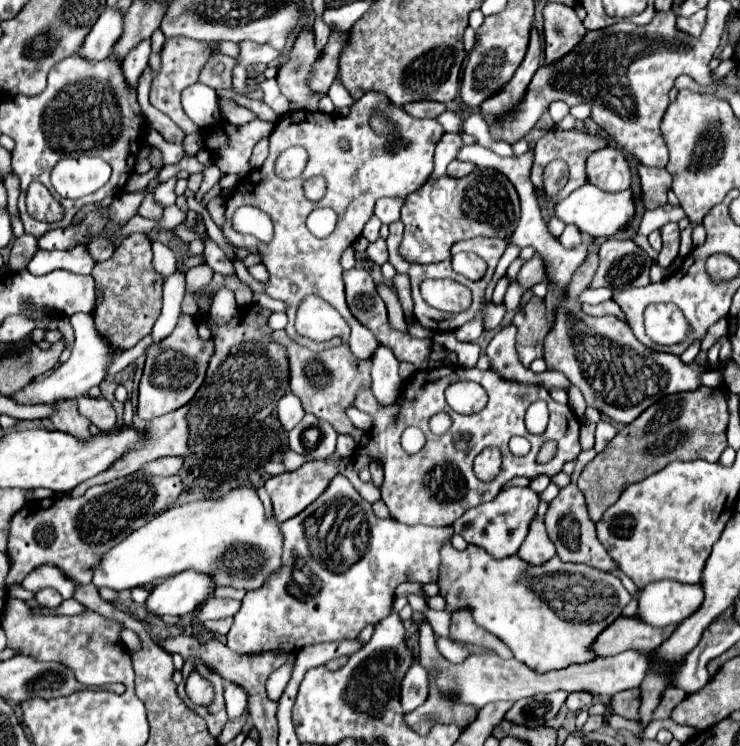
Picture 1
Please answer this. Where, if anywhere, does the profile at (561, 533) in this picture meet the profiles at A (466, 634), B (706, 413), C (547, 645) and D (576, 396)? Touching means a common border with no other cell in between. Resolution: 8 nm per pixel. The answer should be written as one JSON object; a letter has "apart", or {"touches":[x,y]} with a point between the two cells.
{"A":"apart","B":{"touches":[585,503]},"C":{"touches":[584,564]},"D":"apart"}

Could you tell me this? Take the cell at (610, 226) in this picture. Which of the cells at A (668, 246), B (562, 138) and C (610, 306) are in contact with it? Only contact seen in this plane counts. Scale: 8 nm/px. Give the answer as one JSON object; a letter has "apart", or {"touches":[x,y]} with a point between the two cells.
{"A":"apart","B":{"touches":[573,191]},"C":"apart"}

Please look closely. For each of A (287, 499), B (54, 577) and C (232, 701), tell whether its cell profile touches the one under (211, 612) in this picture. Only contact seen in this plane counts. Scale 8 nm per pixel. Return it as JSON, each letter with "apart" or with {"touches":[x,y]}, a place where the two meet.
{"A":"apart","B":"apart","C":"apart"}

